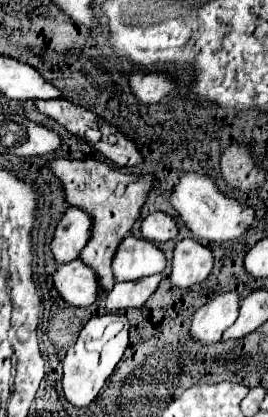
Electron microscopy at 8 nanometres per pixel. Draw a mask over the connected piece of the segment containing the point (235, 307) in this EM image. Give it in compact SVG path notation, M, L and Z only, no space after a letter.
M225 293L203 305L191 321L189 335L201 345L213 345L221 339L223 331L231 327L239 313L239 297L235 293Z

